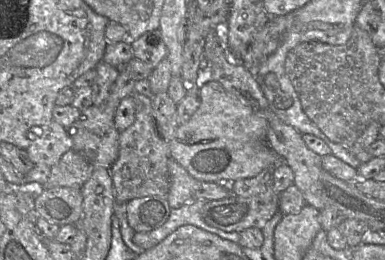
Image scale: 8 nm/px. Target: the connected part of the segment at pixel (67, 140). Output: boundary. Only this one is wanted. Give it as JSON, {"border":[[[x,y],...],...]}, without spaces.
{"border":[[[54,119],[40,128],[26,152],[34,165],[52,167],[64,153],[73,149],[73,142],[67,129]]]}

